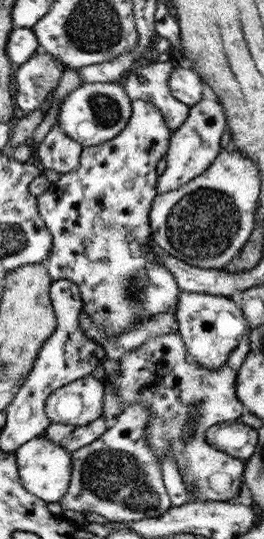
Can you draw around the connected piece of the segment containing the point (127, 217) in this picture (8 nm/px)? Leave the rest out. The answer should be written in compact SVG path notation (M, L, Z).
M133 100L132 101L132 113L125 127L121 133L117 135L113 140L102 145L82 147L82 153L79 165L77 169L71 171L71 173L62 174L58 181L51 182L49 187L45 189L45 192L37 196L39 204L39 216L45 223L45 227L50 231L52 237L52 248L50 254L47 257L46 269L53 281L58 279L70 279L73 280L80 289L82 295L82 307L83 312L98 319L98 322L102 325L102 330L106 333L106 336L110 338L116 338L119 334L123 334L125 330L131 329L133 326L140 324L143 320L152 318L152 315L160 314L161 312L175 312L178 302L178 297L181 292L176 279L173 274L165 269L160 261L154 255L152 233L150 226L150 211L153 200L158 195L156 190L156 183L159 175L157 175L157 163L164 157L165 152L170 145L171 132L165 123L164 116L159 111L157 106L153 105L147 100Z

